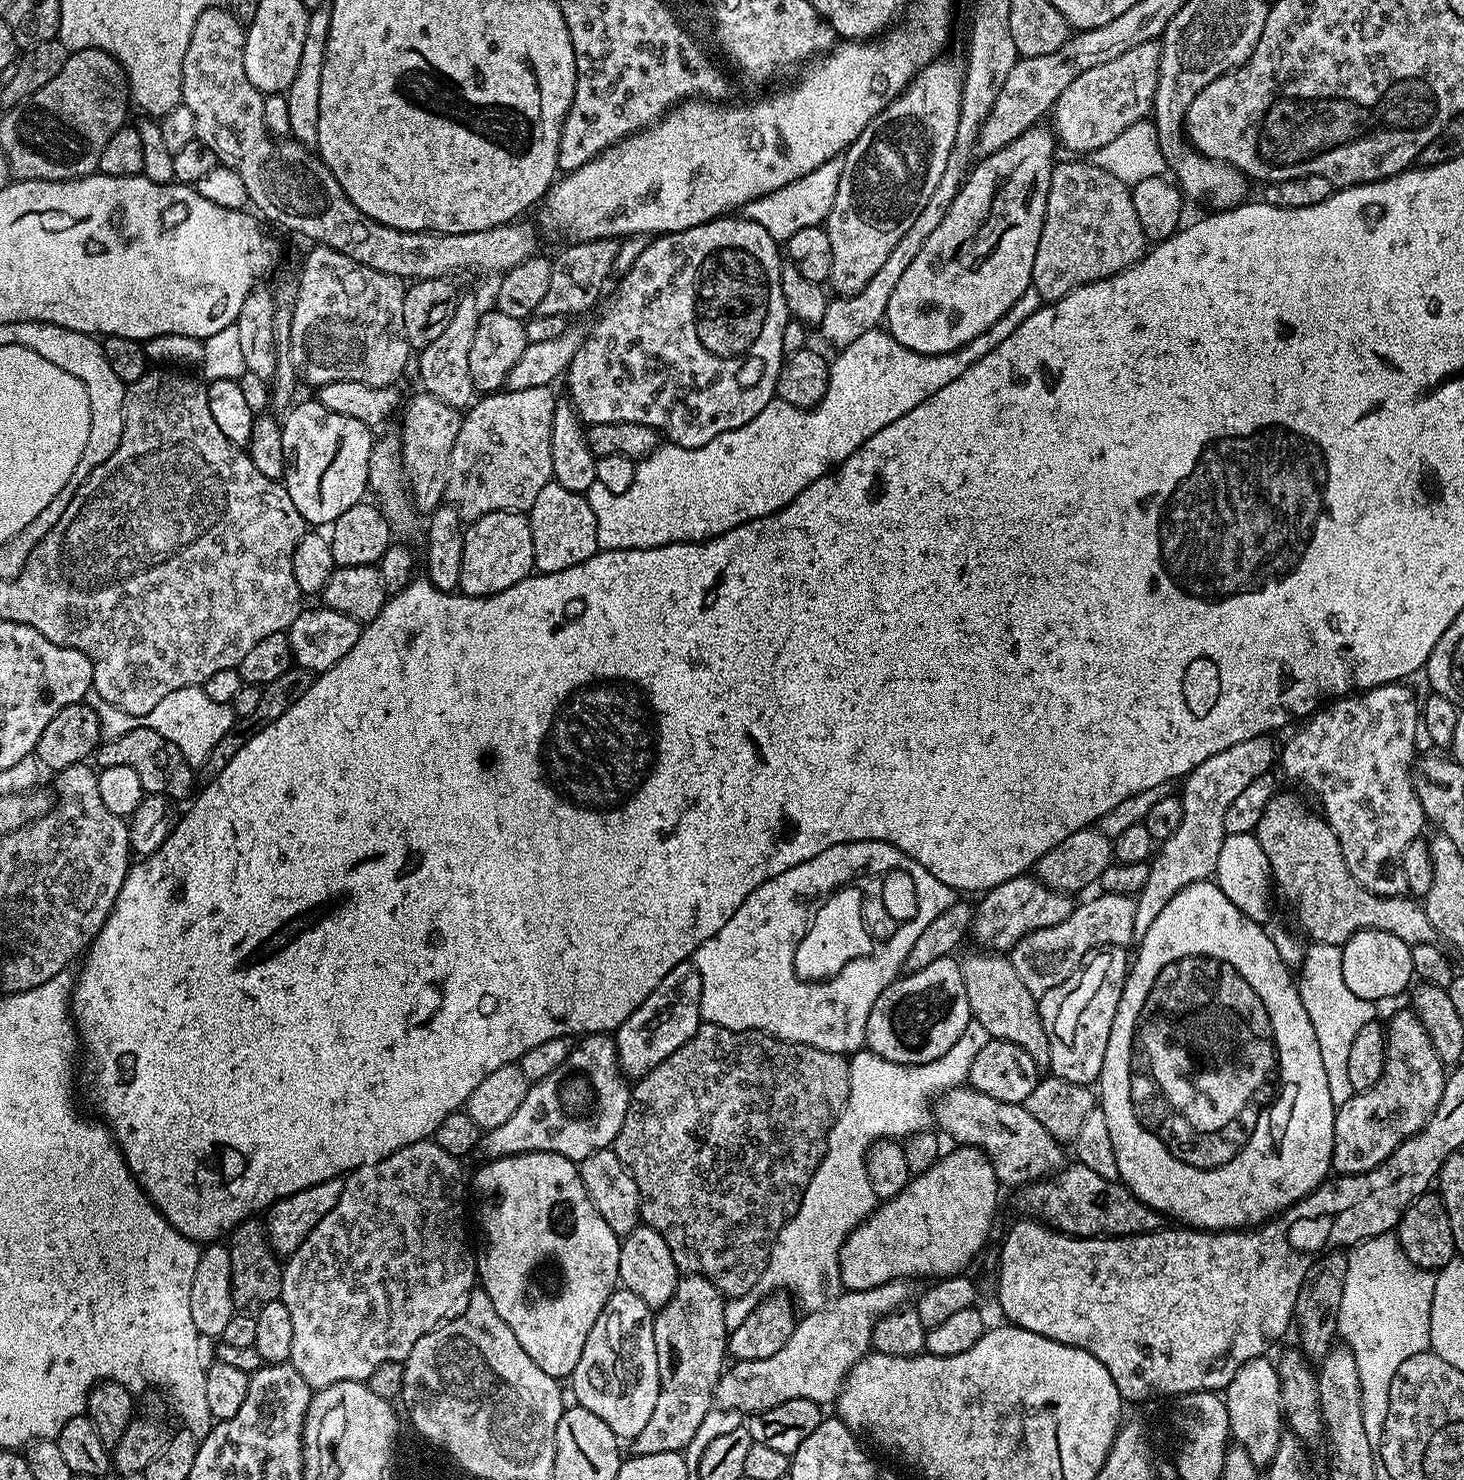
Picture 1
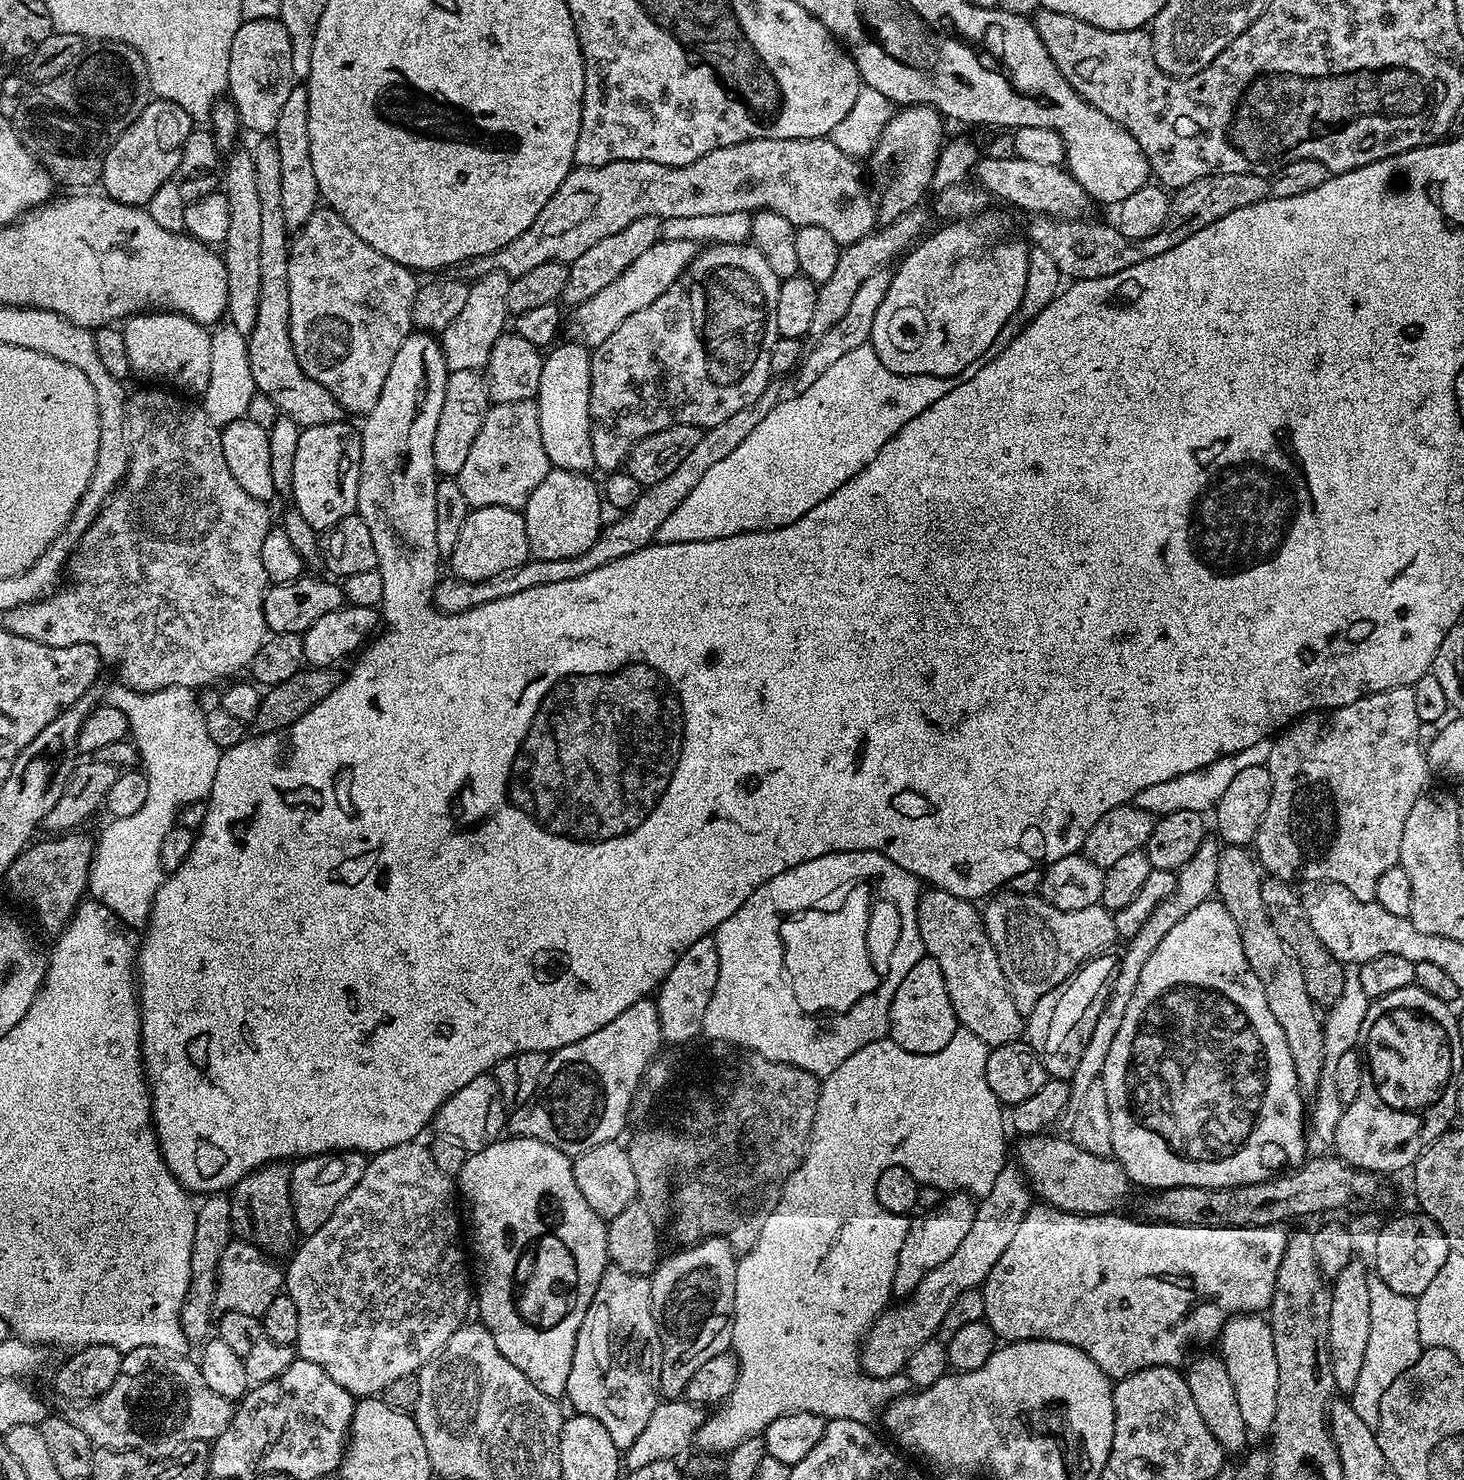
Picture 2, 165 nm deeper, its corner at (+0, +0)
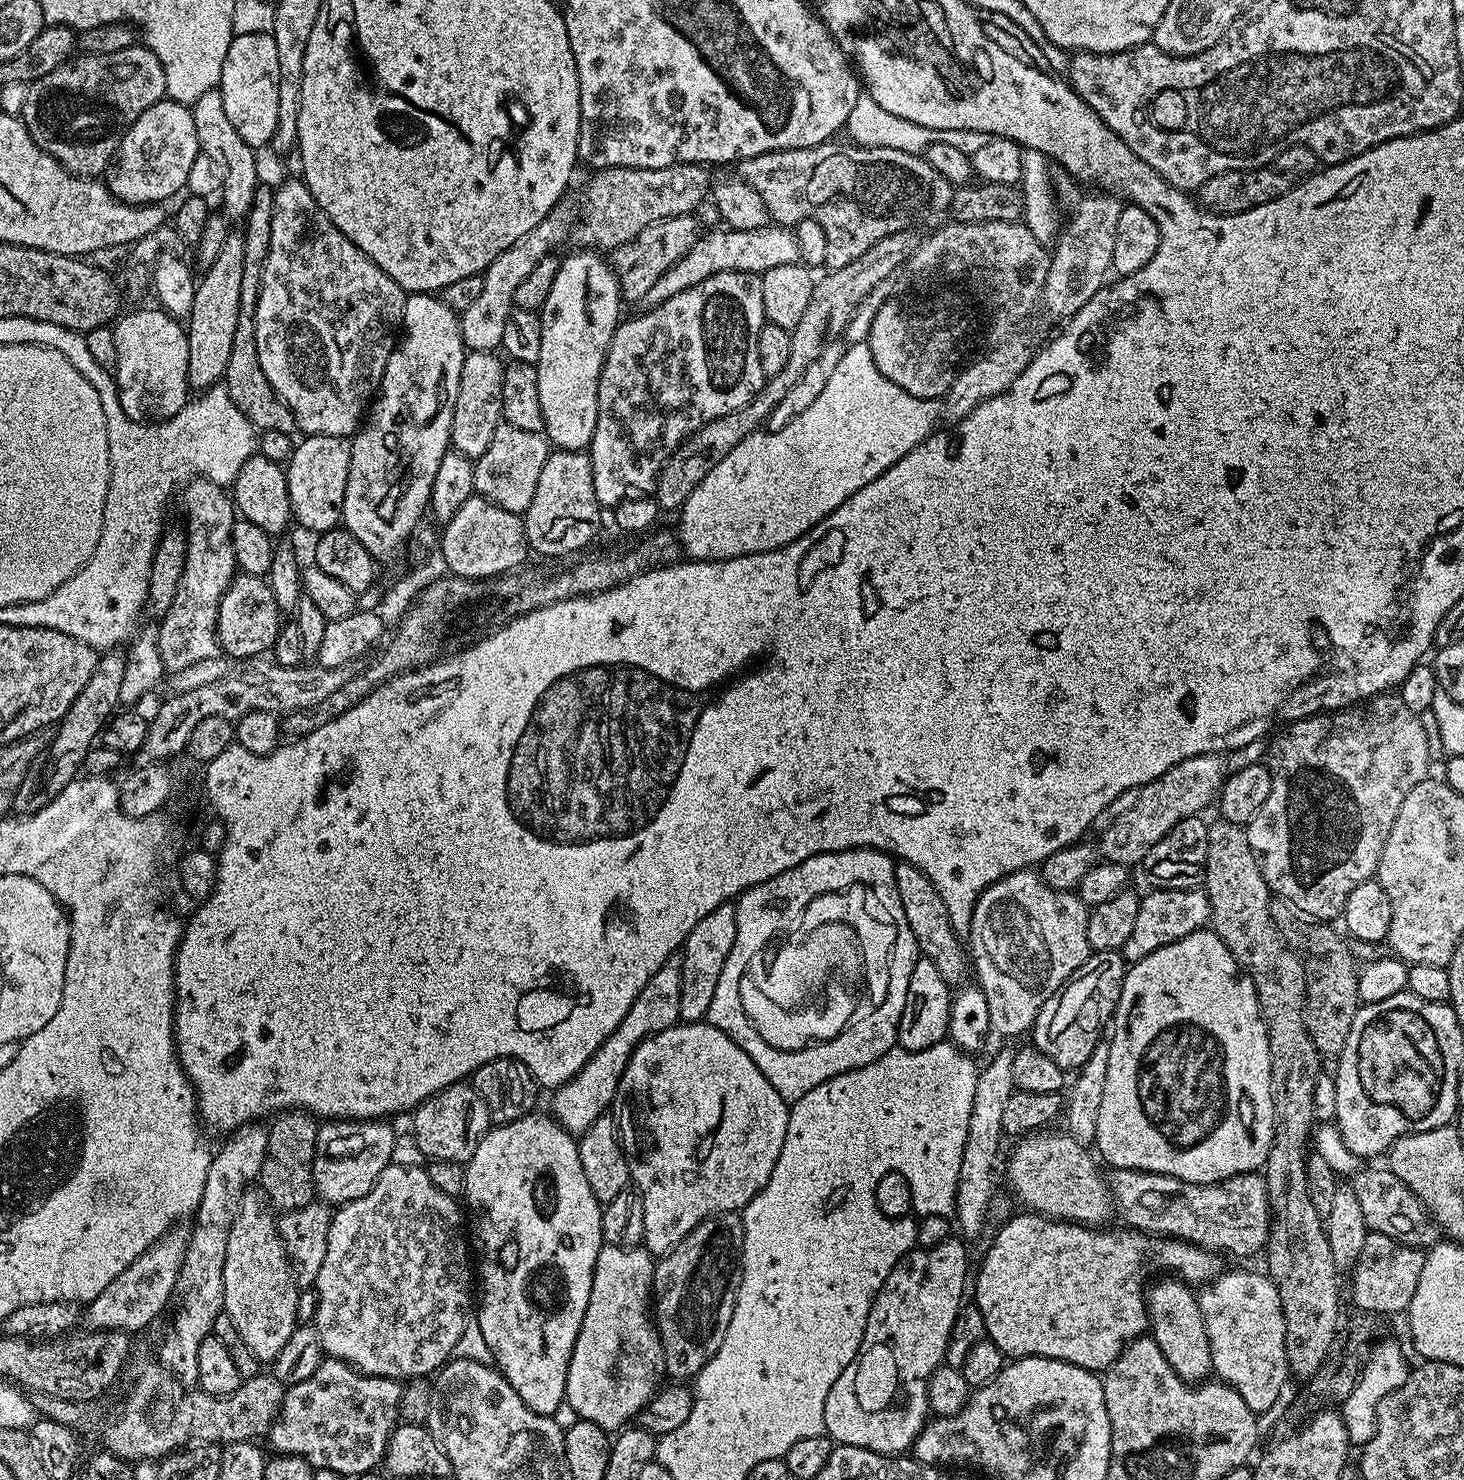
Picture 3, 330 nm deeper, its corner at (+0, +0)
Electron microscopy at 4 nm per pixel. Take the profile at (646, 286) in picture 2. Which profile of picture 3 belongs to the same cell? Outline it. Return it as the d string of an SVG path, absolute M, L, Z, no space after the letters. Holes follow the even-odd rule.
M727 226L708 230L700 239L690 246L690 250L654 286L650 286L650 292L646 294L643 303L655 306L674 298L674 294L682 294L682 290L690 290L690 286L698 286L698 282L706 282L714 274L723 272L754 272L761 274L774 266L783 264L801 263L798 254L798 242L796 233L788 226L769 226L758 230L734 230Z

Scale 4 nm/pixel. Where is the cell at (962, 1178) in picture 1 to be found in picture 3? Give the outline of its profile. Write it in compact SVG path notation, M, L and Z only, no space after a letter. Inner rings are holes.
M949 1238L929 1248L917 1247L895 1264L886 1282L882 1282L870 1306L858 1354L842 1370L838 1382L830 1386L830 1394L826 1394L824 1430L836 1444L862 1446L883 1456L899 1456L902 1450L911 1449L924 1429L930 1416L927 1385L934 1370L945 1363L950 1332L966 1300L964 1283L967 1280L969 1283L970 1268L968 1272L968 1252L964 1247L965 1241L960 1238Z

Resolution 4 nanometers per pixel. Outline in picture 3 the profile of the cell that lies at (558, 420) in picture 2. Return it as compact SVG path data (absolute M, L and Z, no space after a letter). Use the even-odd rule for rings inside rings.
M576 250L573 256L564 256L560 269L555 275L550 294L546 297L538 315L542 326L542 354L535 364L538 378L538 397L544 419L543 433L548 437L549 445L562 452L582 452L591 445L594 438L594 426L598 426L598 378L602 374L604 359L614 330L622 319L620 304L620 284L612 265L604 260L599 251Z

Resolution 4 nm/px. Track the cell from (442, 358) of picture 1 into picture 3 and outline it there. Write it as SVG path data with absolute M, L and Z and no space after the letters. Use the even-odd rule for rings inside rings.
M571 198L559 200L550 210L550 214L546 214L546 218L542 218L542 222L538 222L538 226L530 230L530 234L518 238L518 242L514 242L510 250L502 250L502 254L498 254L498 258L490 262L490 266L482 273L482 294L464 312L459 313L464 347L468 352L496 352L500 348L506 318L510 318L513 310L514 290L525 281L530 270L542 258L546 258L549 253L555 253L558 249L556 247L567 236L569 239L573 235L577 220L578 204Z

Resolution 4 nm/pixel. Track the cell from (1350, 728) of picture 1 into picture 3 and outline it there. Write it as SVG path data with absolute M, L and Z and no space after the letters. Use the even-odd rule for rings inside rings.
M1398 694L1372 696L1367 702L1353 704L1351 708L1341 708L1338 712L1307 716L1305 720L1293 720L1280 731L1271 737L1272 745L1269 746L1268 757L1266 757L1272 779L1270 798L1262 802L1262 810L1258 810L1255 818L1246 825L1248 841L1256 851L1256 859L1260 861L1260 869L1265 882L1268 883L1269 892L1311 919L1332 922L1335 921L1335 916L1337 919L1343 913L1346 898L1350 898L1350 893L1357 886L1362 886L1362 882L1375 877L1376 867L1382 858L1382 846L1386 846L1386 838L1390 838L1390 826L1394 826L1394 818L1398 818L1402 798L1406 798L1406 794L1410 794L1410 790L1429 775L1430 761L1427 756L1426 733L1422 730L1422 723L1419 721L1417 712L1409 710L1406 702L1402 702Z

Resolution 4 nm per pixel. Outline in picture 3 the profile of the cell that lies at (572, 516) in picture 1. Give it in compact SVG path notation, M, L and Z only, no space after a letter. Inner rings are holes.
M549 451L546 466L542 466L542 475L538 478L538 490L534 490L534 499L522 514L524 521L524 539L528 541L533 553L541 552L544 556L568 556L579 553L596 536L600 528L602 509L594 494L594 474L592 473L592 458L587 451L562 452Z

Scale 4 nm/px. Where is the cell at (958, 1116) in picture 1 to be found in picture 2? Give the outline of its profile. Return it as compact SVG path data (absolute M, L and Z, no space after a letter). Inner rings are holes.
M1037 1134L1021 1139L1019 1167L1022 1169L1025 1180L1028 1181L1033 1193L1040 1196L1045 1205L1057 1208L1063 1212L1079 1212L1081 1216L1103 1216L1117 1211L1116 1208L1128 1196L1130 1181L1124 1172L1123 1166L1115 1159L1107 1156L1086 1154L1071 1138L1059 1140L1056 1136Z

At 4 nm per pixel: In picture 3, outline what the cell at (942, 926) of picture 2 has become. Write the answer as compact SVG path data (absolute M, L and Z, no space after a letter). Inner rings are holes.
M903 862L897 863L894 878L898 886L898 902L902 902L902 914L906 914L906 922L916 939L919 955L923 959L934 962L934 966L938 966L938 974L942 974L942 978L947 984L959 985L965 979L963 976L964 964L966 968L966 948L965 945L964 948L960 945L963 944L962 938L956 933L950 922L946 902L942 902L938 890L930 882L930 878L926 878L926 874L922 874L922 870L918 870L914 866Z

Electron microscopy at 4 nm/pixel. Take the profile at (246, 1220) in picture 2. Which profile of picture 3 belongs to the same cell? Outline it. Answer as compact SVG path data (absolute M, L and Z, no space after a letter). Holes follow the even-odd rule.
M289 1110L279 1113L272 1122L273 1124L270 1124L267 1129L268 1145L265 1161L262 1162L258 1177L258 1185L260 1184L259 1191L263 1199L277 1213L283 1214L313 1203L316 1196L312 1175L314 1174L314 1158L318 1139L318 1120L311 1112Z

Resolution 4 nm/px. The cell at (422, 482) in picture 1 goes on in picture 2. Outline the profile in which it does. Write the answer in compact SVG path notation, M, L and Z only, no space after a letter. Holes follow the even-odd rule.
M470 370L449 372L446 382L446 402L442 406L442 414L438 418L438 430L434 438L436 471L441 477L454 478L460 473L466 458L470 455L470 446L474 446L474 438L478 438L478 430L489 407L485 377L480 372Z

